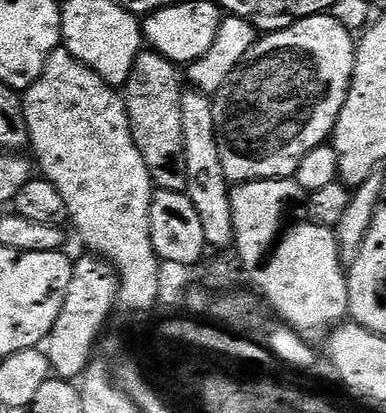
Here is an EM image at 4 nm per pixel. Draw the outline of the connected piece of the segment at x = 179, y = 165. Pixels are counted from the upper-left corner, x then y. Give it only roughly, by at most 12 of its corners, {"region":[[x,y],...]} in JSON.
{"region":[[141,50],[122,88],[142,161],[187,192],[182,75]]}

